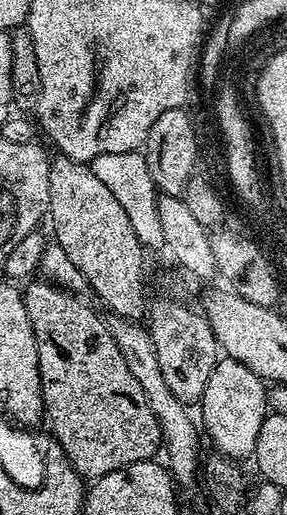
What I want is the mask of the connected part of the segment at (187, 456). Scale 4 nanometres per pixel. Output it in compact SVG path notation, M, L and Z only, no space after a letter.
M118 318L113 321L112 331L116 338L116 344L120 346L120 352L124 354L124 362L128 362L128 370L132 370L132 374L138 379L140 386L144 386L144 394L148 398L148 406L152 406L152 410L160 422L164 456L166 452L164 463L170 469L170 475L174 477L179 485L192 483L197 476L198 479L200 476L200 456L198 460L198 432L200 436L200 428L196 423L195 417L193 420L186 413L187 405L183 401L178 400L176 394L172 394L172 390L168 390L168 382L164 382L164 374L160 374L160 362L156 362L156 346L150 337L149 327L132 320Z

